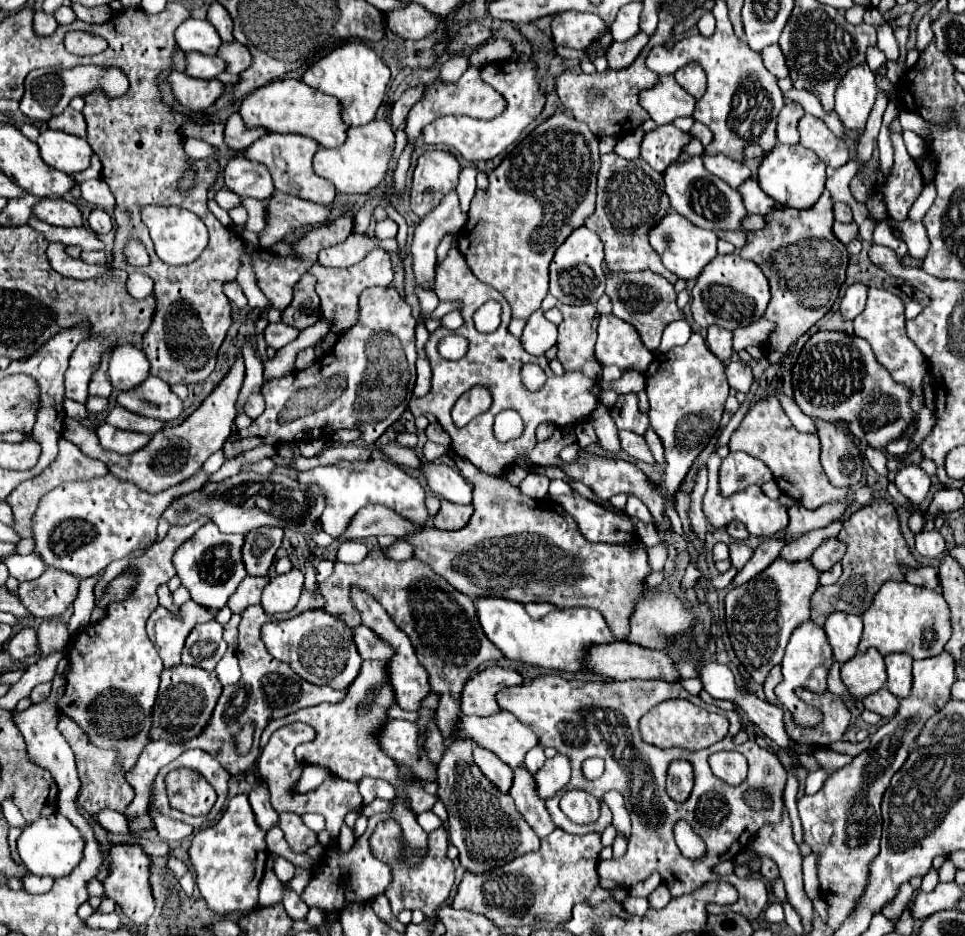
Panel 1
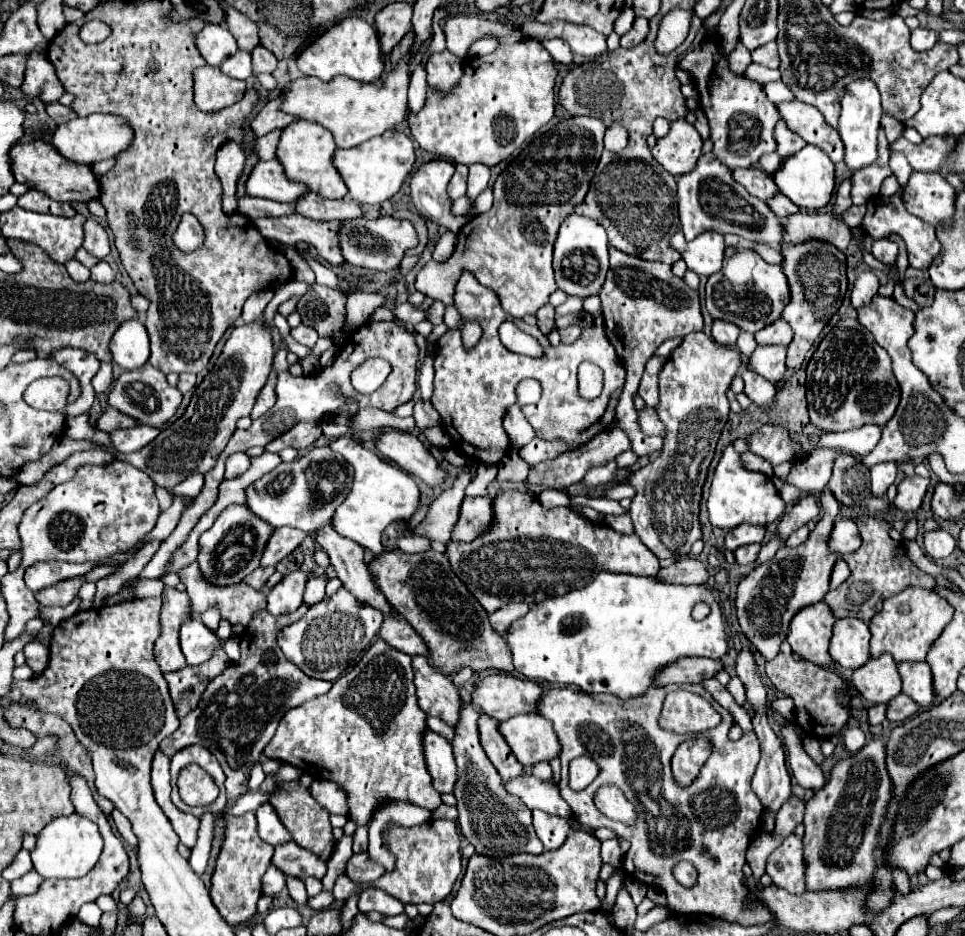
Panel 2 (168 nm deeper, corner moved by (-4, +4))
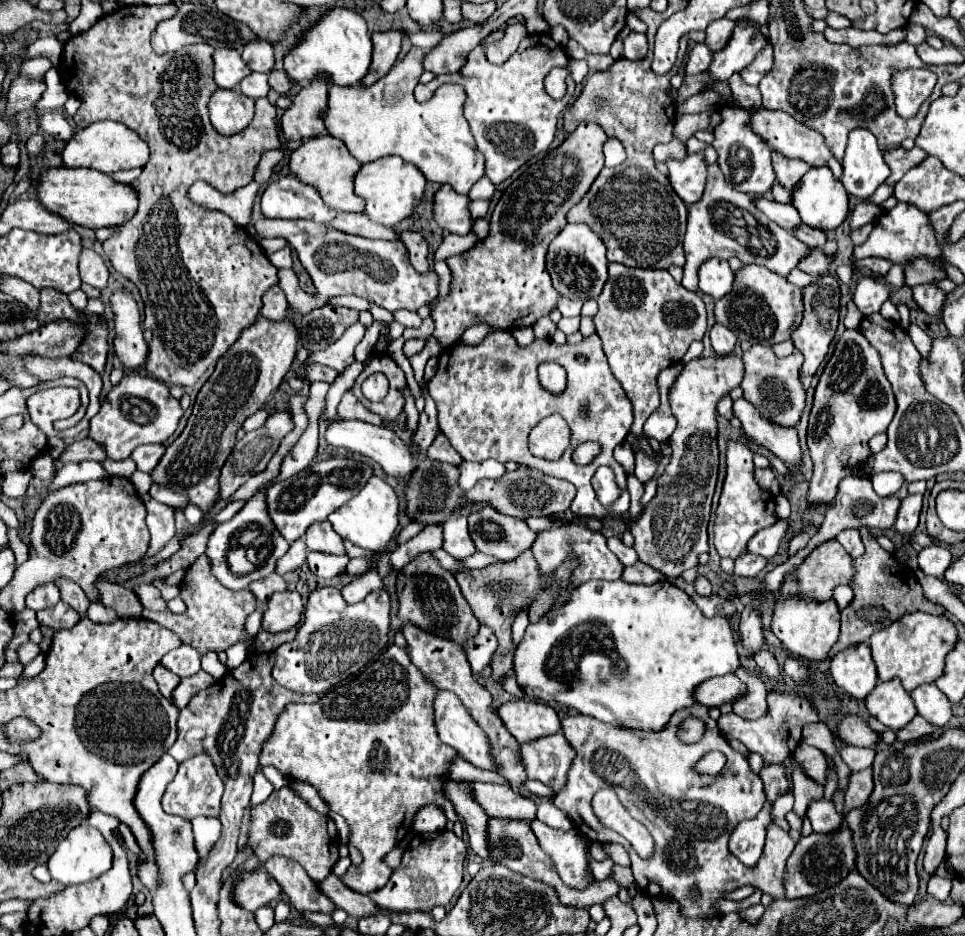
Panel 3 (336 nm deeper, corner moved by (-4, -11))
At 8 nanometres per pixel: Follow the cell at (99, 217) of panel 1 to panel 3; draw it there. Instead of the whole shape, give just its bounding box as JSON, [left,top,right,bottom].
[79,250,109,290]

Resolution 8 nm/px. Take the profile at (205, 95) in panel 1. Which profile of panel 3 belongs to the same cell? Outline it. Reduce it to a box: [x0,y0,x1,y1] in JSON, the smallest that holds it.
[209,90,255,136]

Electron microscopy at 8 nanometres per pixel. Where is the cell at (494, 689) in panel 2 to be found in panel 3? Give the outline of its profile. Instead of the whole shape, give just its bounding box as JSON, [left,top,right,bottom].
[497,700,561,744]

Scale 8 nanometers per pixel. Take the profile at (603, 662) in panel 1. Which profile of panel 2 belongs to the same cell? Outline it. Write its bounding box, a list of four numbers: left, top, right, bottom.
[655,657,721,685]

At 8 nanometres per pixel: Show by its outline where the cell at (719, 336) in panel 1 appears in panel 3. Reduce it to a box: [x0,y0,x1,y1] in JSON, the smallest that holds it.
[709,324,737,354]

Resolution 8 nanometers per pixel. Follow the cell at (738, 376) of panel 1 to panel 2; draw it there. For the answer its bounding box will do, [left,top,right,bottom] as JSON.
[741,369,775,407]

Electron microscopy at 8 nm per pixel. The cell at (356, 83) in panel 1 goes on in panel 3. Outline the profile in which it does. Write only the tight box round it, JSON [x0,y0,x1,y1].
[283,8,371,86]

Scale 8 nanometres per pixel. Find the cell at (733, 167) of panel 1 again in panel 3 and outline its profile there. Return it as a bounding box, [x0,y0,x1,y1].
[755,198,803,232]

